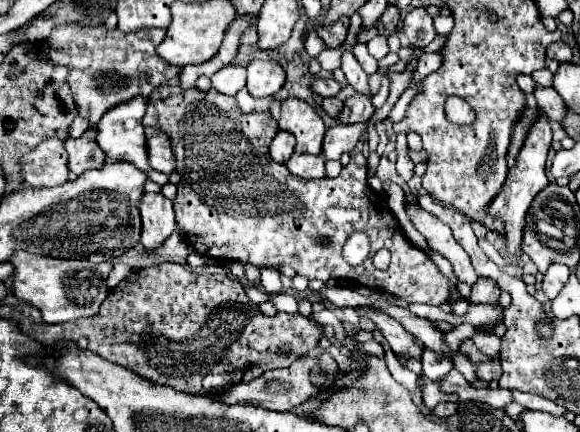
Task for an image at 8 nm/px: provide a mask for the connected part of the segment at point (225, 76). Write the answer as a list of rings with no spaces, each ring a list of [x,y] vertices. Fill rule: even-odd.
[[[229,65],[221,71],[217,71],[217,75],[213,75],[211,81],[219,93],[235,95],[237,91],[241,91],[247,85],[247,73],[245,73],[245,67]]]

